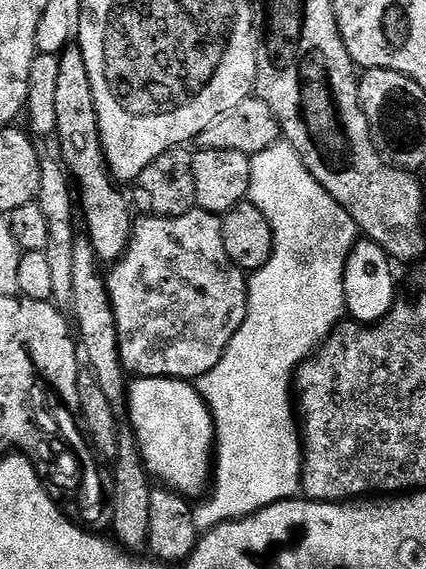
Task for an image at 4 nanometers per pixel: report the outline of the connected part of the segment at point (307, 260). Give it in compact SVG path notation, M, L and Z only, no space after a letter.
M281 139L266 151L251 154L251 159L247 200L258 207L270 223L272 257L248 277L246 319L238 335L230 339L218 367L198 381L200 396L207 403L212 412L212 422L216 424L214 476L210 481L210 492L203 498L204 505L197 504L192 510L196 528L201 531L216 529L225 521L238 521L268 505L295 498L301 492L304 446L294 408L294 378L300 364L313 356L333 329L345 320L344 272L348 257L358 244L356 224L317 183L314 175L310 175L292 144Z

